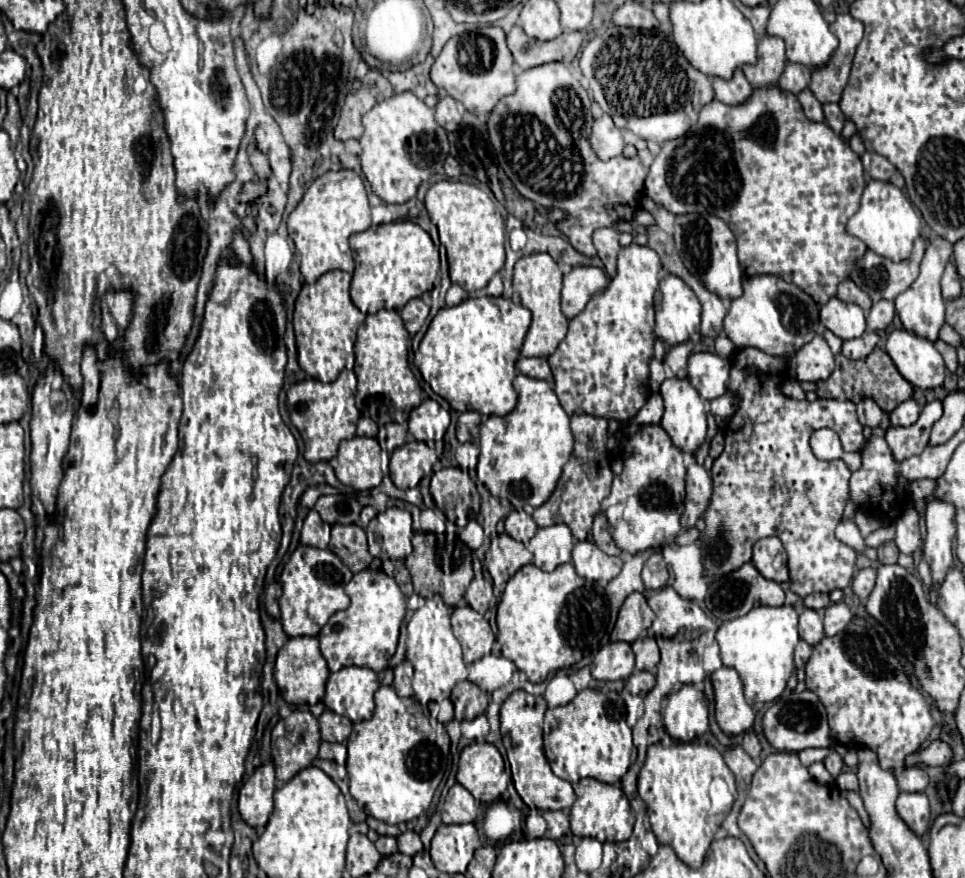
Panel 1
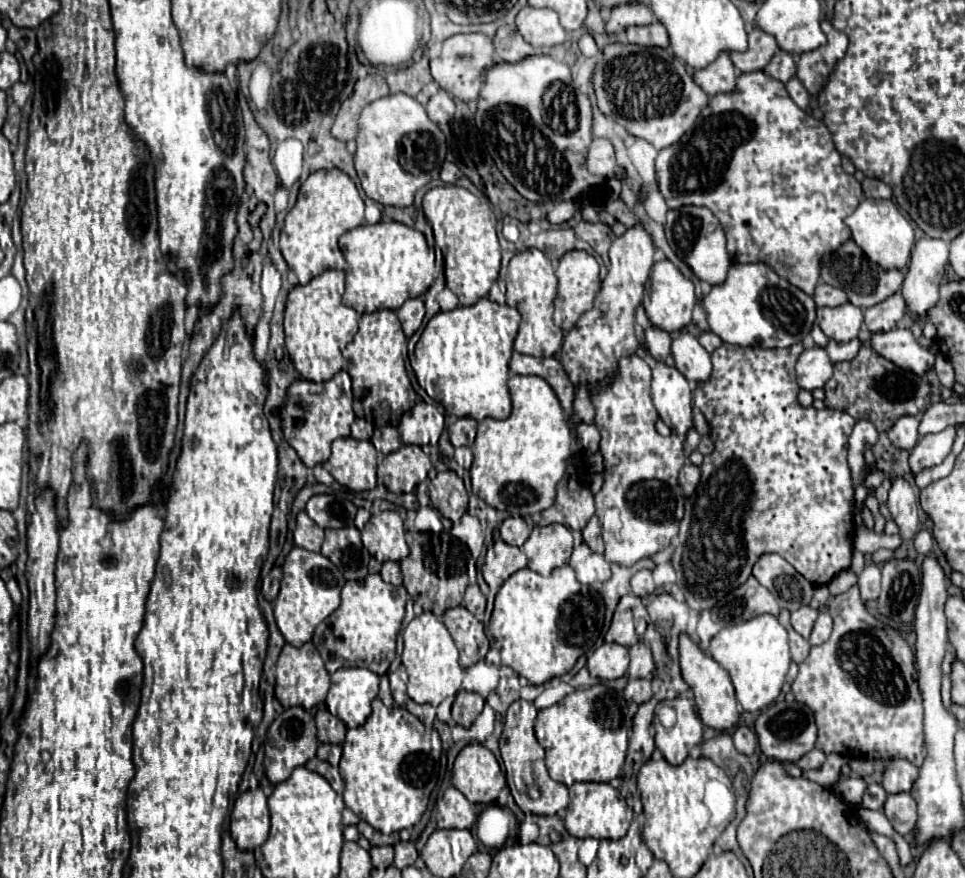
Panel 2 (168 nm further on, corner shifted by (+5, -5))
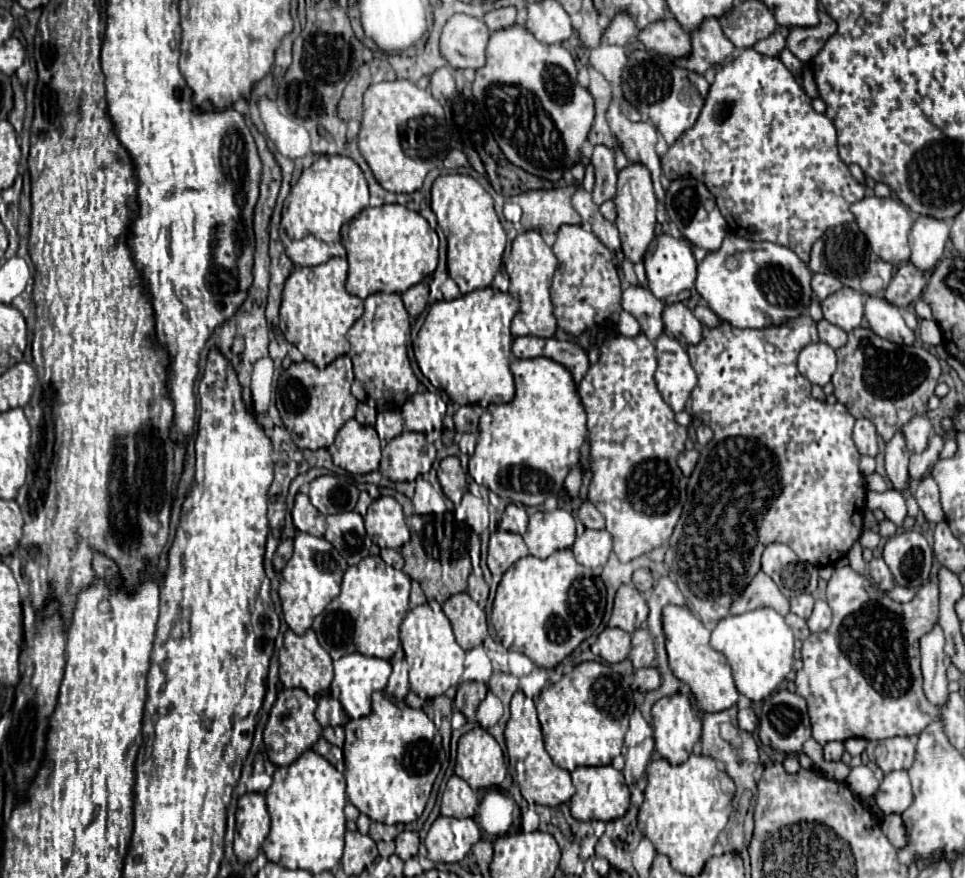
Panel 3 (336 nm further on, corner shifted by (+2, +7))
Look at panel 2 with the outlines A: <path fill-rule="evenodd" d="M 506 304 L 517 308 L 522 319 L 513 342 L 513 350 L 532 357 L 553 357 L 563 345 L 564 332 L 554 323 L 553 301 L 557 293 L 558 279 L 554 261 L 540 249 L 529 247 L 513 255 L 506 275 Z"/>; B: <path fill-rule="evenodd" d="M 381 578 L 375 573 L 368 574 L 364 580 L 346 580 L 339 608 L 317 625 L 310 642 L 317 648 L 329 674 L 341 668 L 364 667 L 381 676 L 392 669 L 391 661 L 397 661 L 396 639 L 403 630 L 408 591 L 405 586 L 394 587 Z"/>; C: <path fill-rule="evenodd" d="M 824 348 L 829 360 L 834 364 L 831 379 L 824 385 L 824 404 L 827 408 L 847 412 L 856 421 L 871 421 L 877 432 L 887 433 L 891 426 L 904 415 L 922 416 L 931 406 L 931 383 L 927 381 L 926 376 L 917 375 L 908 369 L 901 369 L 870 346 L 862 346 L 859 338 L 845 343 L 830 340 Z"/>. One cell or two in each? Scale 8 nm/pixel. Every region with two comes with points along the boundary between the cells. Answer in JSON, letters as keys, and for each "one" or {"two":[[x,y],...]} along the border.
{"A":"one","B":"one","C":{"two":[[861,345],[853,358],[833,363]]}}

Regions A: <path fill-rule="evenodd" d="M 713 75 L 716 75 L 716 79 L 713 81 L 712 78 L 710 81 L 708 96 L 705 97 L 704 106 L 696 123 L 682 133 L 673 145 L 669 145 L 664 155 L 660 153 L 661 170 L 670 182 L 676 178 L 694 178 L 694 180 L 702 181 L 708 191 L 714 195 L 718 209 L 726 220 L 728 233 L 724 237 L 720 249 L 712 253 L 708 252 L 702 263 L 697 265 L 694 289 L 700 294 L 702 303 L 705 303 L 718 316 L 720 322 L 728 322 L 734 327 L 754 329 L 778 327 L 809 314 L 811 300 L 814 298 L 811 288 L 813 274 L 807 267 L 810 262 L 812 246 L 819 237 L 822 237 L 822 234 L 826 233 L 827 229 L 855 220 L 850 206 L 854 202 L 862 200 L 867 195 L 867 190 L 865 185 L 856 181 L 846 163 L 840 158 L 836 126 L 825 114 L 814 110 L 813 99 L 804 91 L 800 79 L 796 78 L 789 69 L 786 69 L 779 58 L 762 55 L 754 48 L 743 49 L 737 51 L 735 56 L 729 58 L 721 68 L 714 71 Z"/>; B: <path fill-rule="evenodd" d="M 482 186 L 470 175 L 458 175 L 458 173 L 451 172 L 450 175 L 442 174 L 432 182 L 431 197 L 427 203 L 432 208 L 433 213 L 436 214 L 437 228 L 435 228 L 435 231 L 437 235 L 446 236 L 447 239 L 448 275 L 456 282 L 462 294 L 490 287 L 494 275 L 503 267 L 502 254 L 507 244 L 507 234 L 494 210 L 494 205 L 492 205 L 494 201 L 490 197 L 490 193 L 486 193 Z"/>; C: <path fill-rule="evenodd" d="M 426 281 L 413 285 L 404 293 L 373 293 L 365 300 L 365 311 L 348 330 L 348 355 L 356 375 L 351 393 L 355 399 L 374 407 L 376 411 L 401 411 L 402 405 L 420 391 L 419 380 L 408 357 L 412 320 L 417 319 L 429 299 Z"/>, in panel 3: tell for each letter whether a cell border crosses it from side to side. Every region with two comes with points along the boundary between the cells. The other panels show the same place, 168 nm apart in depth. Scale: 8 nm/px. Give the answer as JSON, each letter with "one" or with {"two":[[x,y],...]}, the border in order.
{"A":{"two":[[728,231],[749,240],[769,240],[783,244],[806,264]]},"B":"one","C":{"two":[[401,294],[400,298],[403,302],[403,307],[412,319]]}}

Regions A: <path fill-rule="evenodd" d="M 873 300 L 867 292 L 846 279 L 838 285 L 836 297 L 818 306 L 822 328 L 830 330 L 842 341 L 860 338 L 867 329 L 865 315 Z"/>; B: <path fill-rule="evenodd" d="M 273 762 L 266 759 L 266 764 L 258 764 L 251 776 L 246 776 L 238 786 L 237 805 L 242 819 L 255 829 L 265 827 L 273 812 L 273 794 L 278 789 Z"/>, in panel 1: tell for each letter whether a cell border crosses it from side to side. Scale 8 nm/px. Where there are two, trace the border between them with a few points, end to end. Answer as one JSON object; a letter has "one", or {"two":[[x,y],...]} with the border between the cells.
{"A":{"two":[[836,297],[855,303],[865,314]]},"B":"one"}

